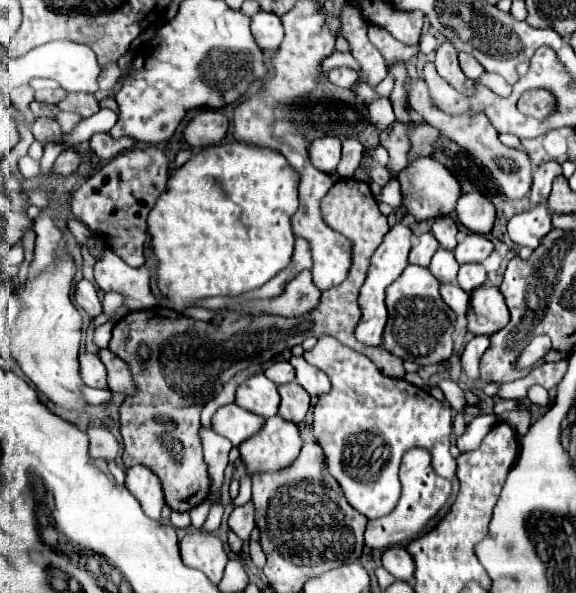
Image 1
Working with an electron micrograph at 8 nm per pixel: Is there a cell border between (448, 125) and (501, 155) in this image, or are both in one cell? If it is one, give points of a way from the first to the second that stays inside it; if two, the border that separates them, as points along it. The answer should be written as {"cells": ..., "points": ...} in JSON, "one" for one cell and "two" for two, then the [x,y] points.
{"cells":"one","points":[[490,153]]}

